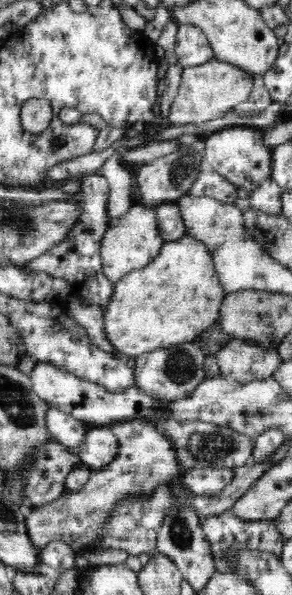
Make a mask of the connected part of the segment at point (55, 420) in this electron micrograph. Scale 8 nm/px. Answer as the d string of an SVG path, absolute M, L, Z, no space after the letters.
M51 406L47 410L45 422L47 431L50 432L52 437L65 444L71 453L76 454L79 452L79 446L85 440L90 426L73 418L70 414L59 410L55 406Z

